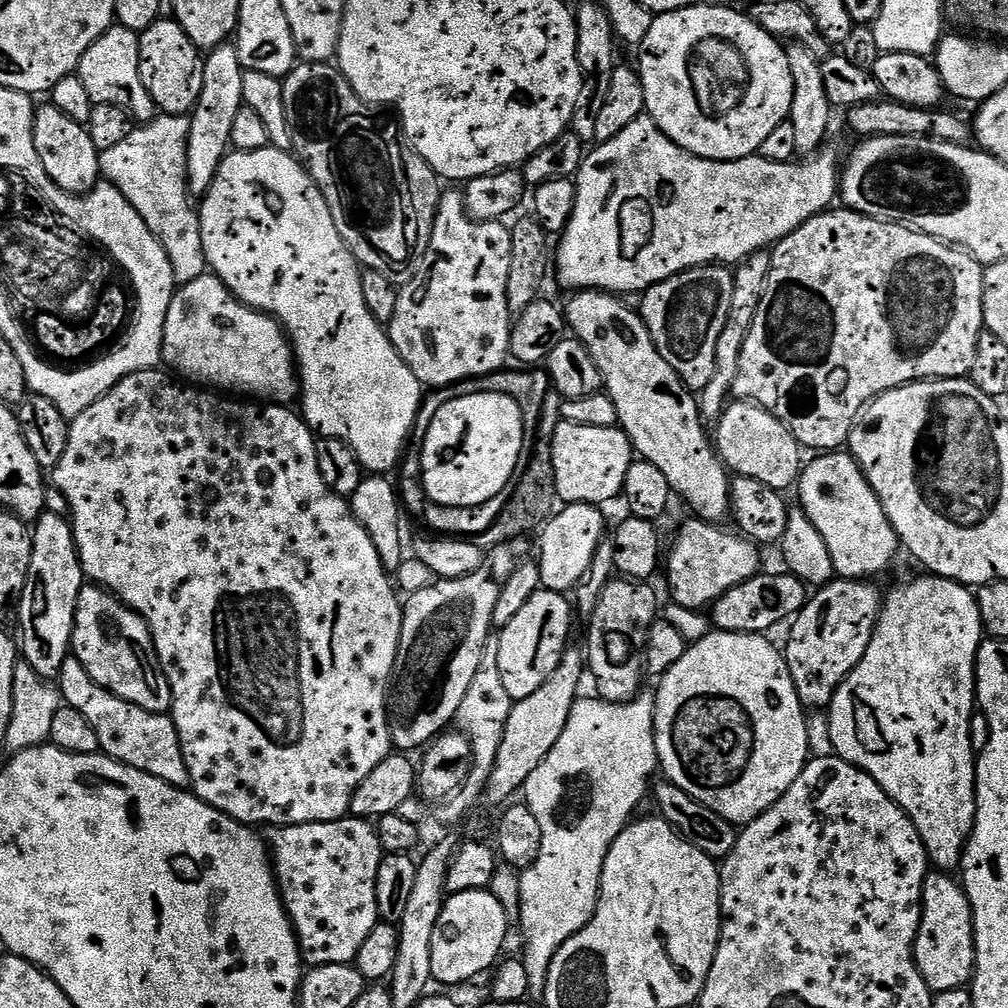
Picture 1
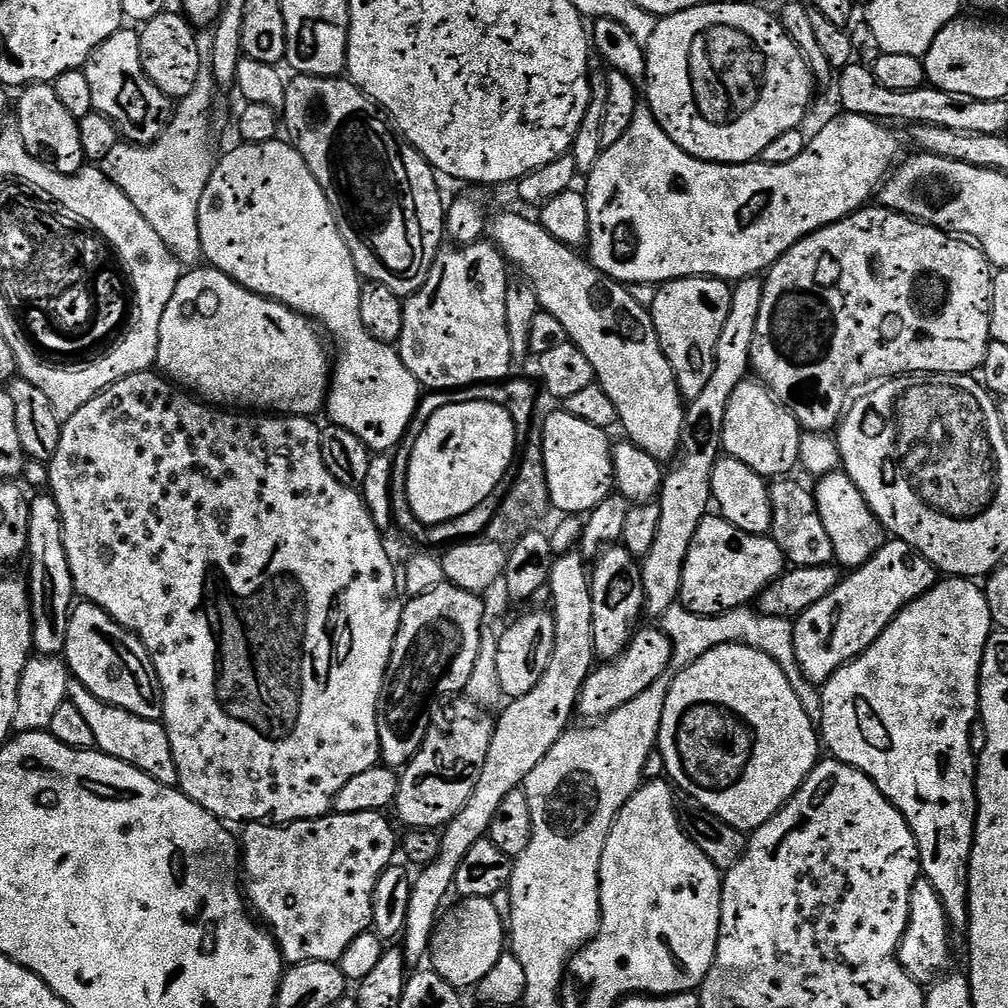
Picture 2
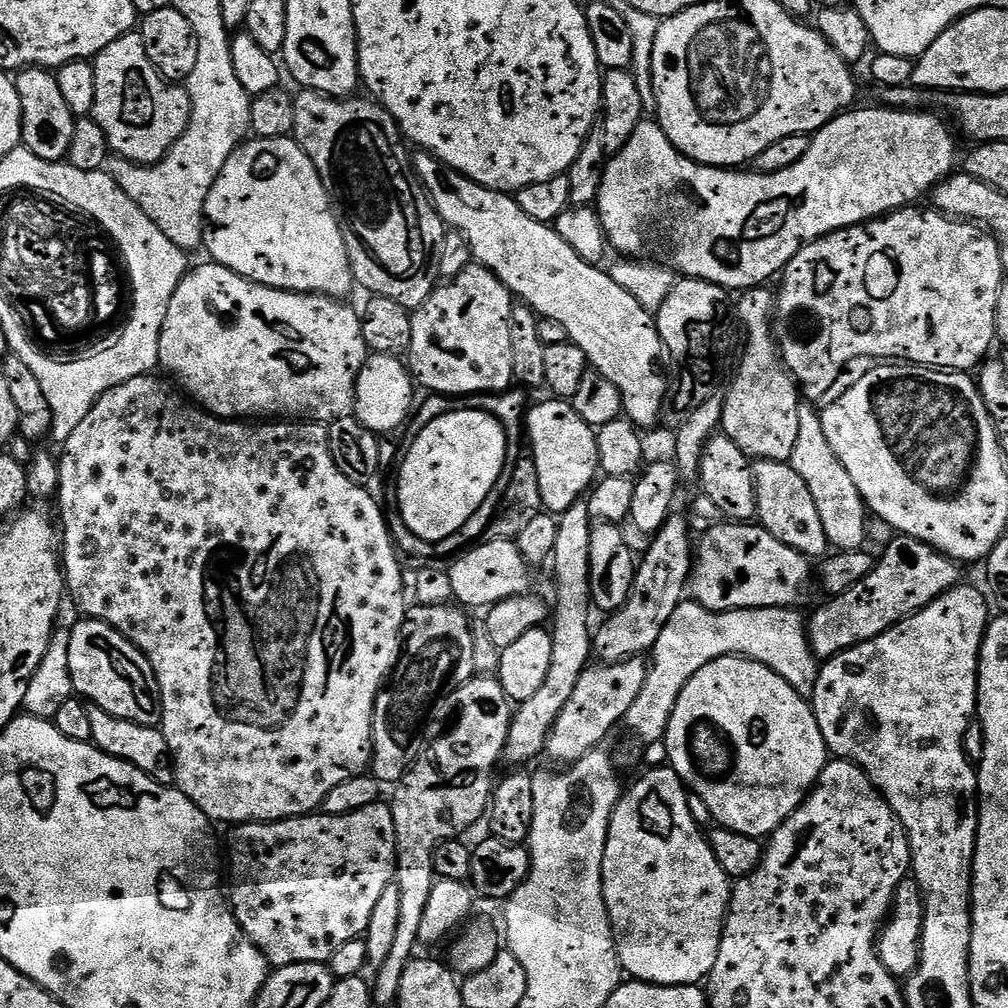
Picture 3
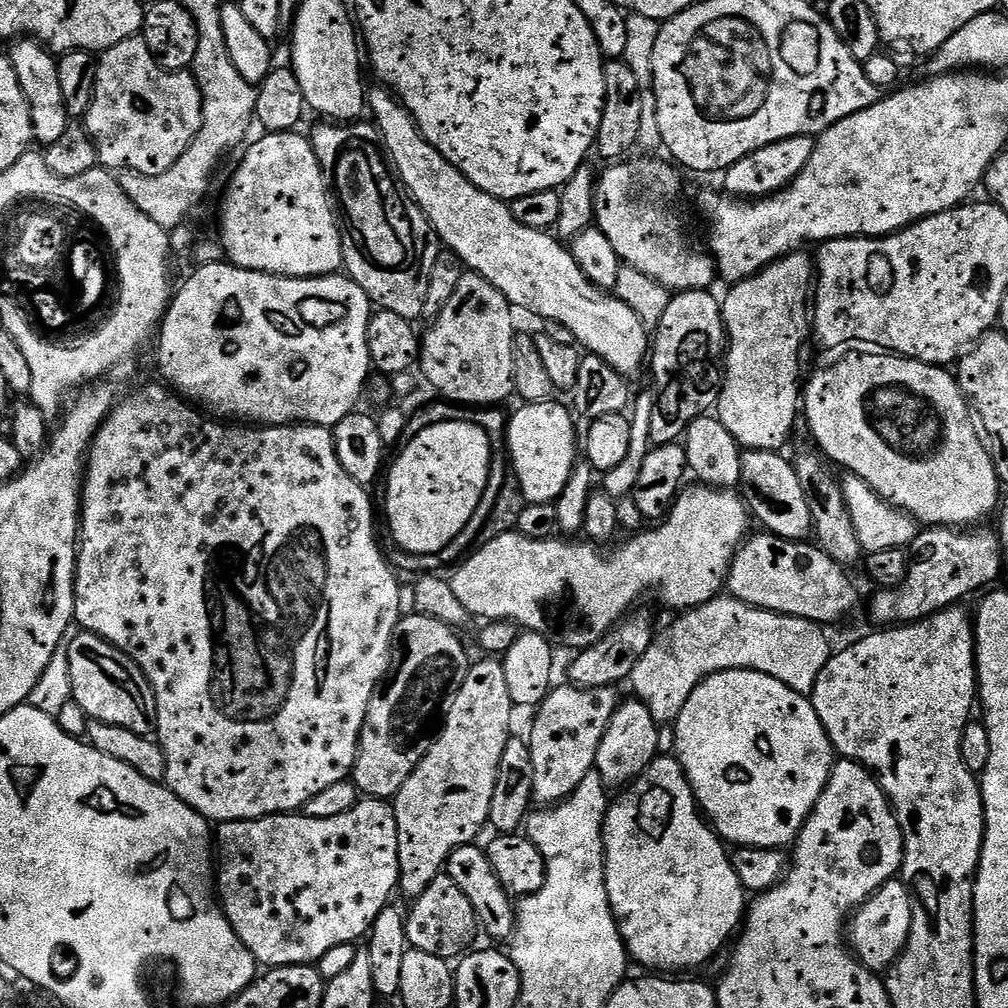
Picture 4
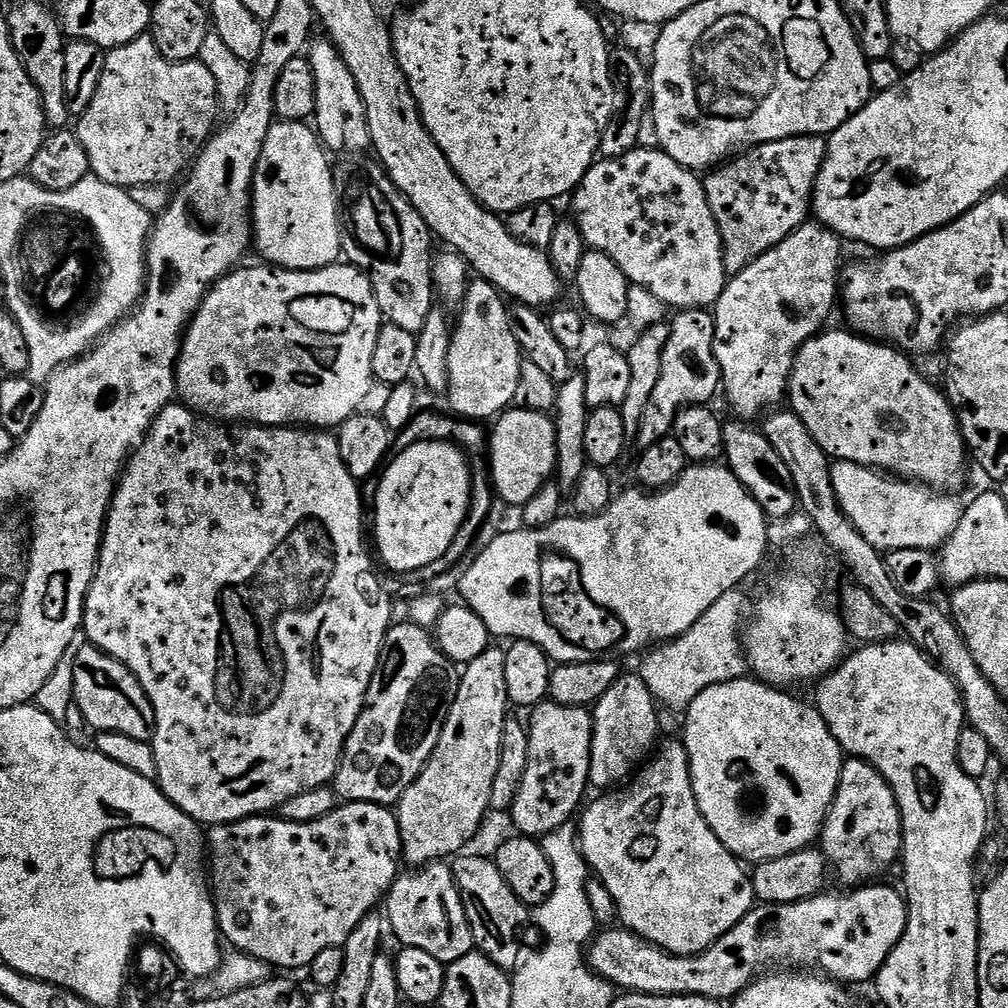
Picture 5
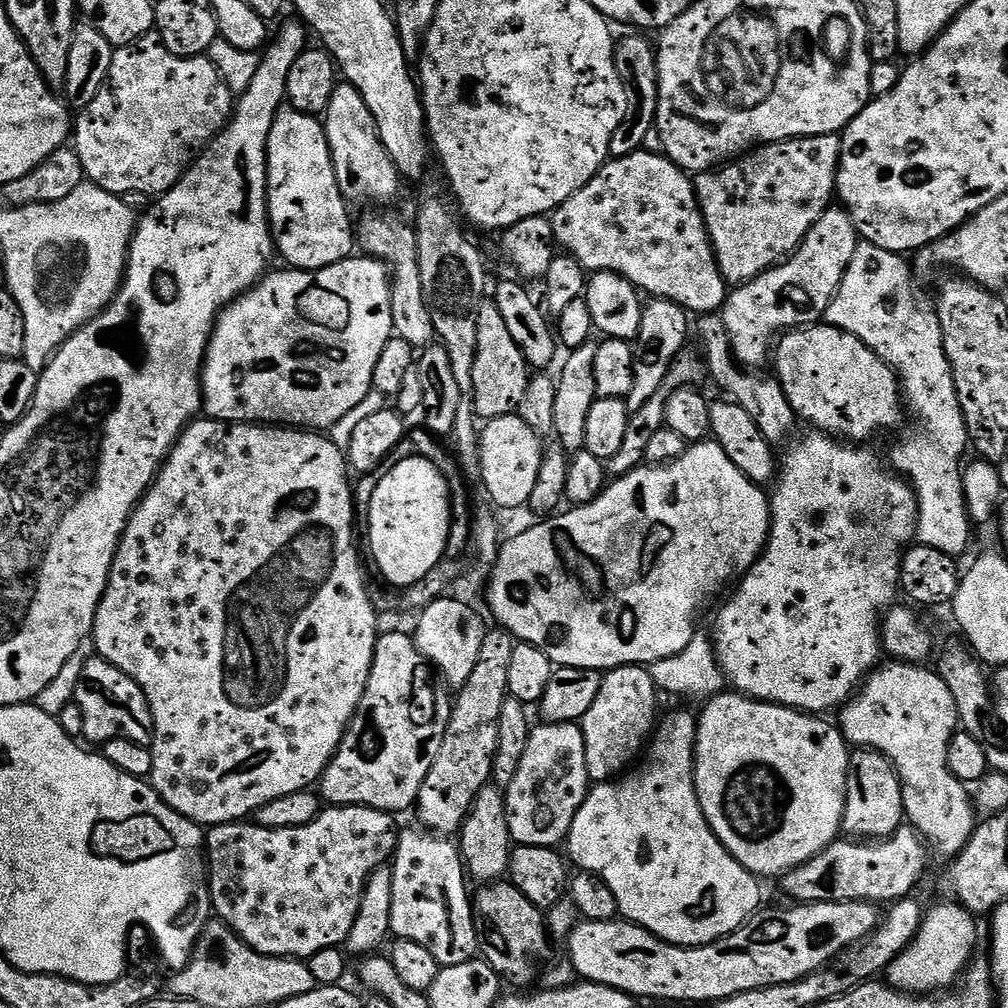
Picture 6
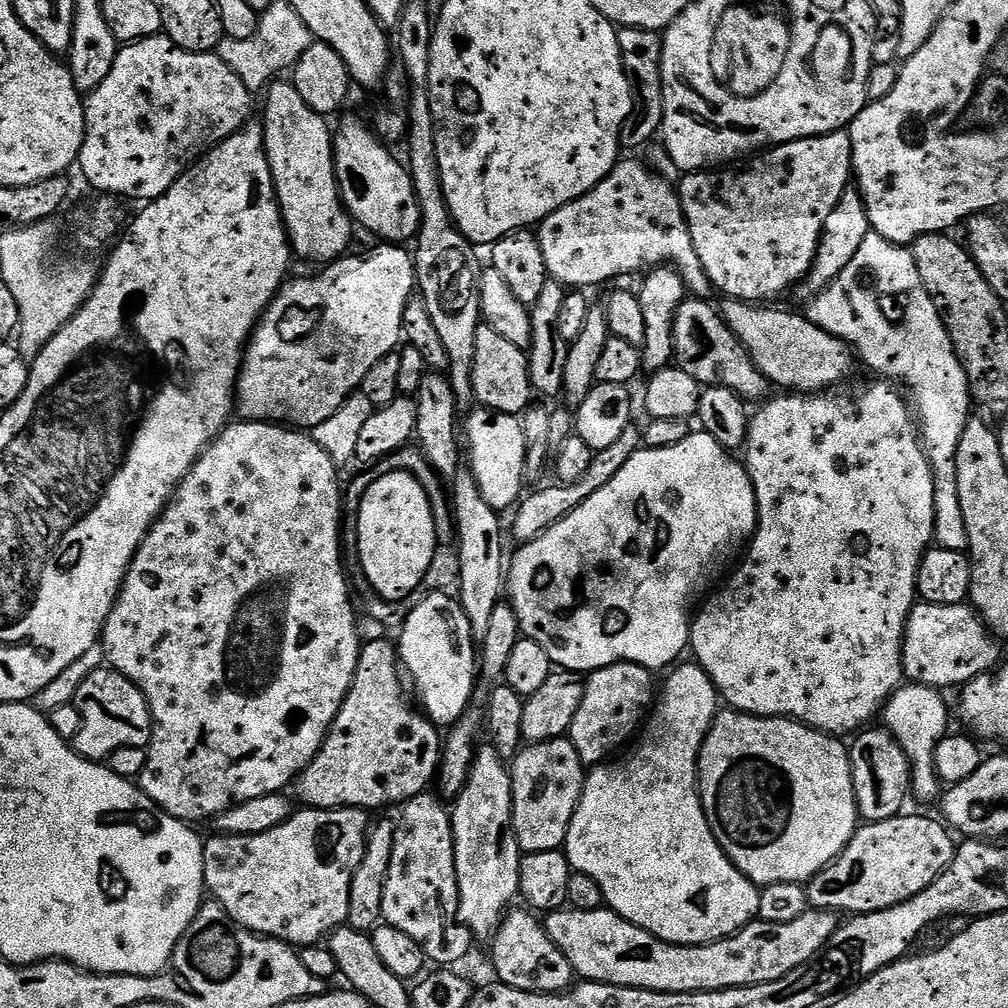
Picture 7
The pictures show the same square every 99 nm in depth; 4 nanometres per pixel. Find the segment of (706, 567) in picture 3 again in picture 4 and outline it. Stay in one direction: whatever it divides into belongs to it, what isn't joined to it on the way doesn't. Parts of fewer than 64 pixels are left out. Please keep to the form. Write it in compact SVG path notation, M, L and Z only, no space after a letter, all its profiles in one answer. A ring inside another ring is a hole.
M763 534L764 536L749 535L736 556L728 571L726 581L727 595L750 605L751 607L764 608L766 611L777 612L780 615L797 616L806 618L821 626L829 626L835 620L848 616L856 608L856 588L847 576L845 565L838 564L828 557L823 548L812 542L784 540L781 536Z

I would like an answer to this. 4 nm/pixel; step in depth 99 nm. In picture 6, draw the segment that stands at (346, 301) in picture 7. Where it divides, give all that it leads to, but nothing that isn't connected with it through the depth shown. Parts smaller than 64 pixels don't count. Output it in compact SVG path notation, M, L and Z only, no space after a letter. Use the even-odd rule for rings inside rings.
M356 254L347 260L340 260L316 272L302 272L299 270L284 270L288 272L269 271L248 292L243 292L238 299L225 306L223 312L216 317L216 326L212 329L212 336L208 339L208 352L204 355L204 367L200 373L200 387L202 389L202 408L213 420L227 420L233 424L259 422L264 426L291 426L304 430L330 430L338 418L342 418L366 394L373 391L372 379L374 366L378 366L378 358L386 342L391 340L392 315L390 314L390 294L392 282L390 269L380 260L373 260L367 254Z

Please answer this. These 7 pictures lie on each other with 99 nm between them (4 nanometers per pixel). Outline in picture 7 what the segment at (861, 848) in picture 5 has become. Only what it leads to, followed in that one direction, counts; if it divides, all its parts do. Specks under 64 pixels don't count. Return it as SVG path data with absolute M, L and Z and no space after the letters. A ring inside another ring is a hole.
M864 730L850 744L848 757L852 763L854 798L859 819L864 822L885 820L905 811L904 799L909 799L912 787L912 763L906 758L902 746L887 730Z

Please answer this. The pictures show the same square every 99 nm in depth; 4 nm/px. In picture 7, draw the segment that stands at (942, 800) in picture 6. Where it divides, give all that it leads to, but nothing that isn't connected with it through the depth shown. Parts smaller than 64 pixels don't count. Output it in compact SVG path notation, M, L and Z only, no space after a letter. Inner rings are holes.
M905 683L896 689L896 693L888 700L882 709L883 727L902 746L906 758L912 763L913 797L920 800L932 800L941 795L942 781L935 768L935 748L941 739L949 735L948 704L941 693L924 684Z

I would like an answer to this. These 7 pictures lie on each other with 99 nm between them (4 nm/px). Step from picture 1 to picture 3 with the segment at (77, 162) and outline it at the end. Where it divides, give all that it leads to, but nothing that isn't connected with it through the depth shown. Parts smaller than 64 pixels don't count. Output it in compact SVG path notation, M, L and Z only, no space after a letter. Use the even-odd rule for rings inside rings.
M25 68L15 77L18 98L22 102L22 144L43 160L63 161L74 139L77 117L62 98L55 75L47 68Z

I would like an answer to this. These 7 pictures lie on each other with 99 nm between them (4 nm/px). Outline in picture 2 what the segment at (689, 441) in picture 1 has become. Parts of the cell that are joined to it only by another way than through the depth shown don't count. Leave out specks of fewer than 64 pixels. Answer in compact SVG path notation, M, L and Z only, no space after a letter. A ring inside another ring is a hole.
M504 212L497 220L495 217L491 221L490 236L505 261L512 266L517 264L520 267L519 275L532 281L541 309L554 314L554 318L566 326L569 341L576 344L586 358L590 358L590 366L594 366L596 371L595 383L610 394L619 427L624 427L628 435L625 437L656 460L671 461L680 450L686 404L680 387L676 385L674 370L660 345L660 335L656 333L651 311L645 305L643 308L620 281L602 275L577 249L568 248L555 240L535 219L527 220L516 212Z

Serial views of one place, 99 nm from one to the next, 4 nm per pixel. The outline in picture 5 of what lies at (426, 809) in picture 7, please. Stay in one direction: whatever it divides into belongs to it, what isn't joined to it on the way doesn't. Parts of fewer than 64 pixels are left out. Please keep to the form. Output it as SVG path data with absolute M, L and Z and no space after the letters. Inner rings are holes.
M437 862L425 864L415 870L408 870L408 873L406 872L397 875L396 881L392 884L392 889L388 891L386 897L386 905L388 904L386 924L391 935L393 932L401 940L399 943L403 947L426 950L426 954L438 958L438 962L442 962L446 966L458 962L458 958L470 954L476 948L476 939L472 933L470 922L466 918L464 903L460 897L460 891L451 867L447 863Z

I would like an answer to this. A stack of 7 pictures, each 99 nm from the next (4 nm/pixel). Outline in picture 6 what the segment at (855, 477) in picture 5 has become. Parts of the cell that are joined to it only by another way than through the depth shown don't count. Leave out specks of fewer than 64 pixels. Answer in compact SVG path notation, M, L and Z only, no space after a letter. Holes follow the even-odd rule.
M867 242L857 243L854 258L826 310L823 323L838 330L846 330L846 334L854 334L854 338L866 342L866 346L870 346L870 350L874 350L874 354L878 354L878 358L882 358L882 362L889 364L896 373L903 399L911 415L912 412L916 415L916 428L909 430L908 437L901 444L893 446L890 464L899 475L911 483L916 492L916 540L934 550L942 550L942 554L960 558L972 540L972 528L974 529L964 497L962 471L962 465L965 463L964 451L969 451L970 448L966 418L958 402L958 386L954 386L954 374L950 358L946 358L940 323L935 311L928 309L927 312L920 305L920 300L916 297L916 288L912 285L912 272L904 260L907 259L903 255L882 250L882 246L874 246Z

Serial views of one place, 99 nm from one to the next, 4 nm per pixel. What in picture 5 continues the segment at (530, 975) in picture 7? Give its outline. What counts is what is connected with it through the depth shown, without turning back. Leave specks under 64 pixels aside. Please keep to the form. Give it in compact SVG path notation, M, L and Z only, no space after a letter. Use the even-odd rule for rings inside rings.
M457 855L451 861L450 867L464 903L466 918L476 939L476 948L489 956L498 967L505 970L515 969L521 959L520 931L523 930L524 923L527 920L529 923L530 920L529 905L522 903L514 894L514 890L510 890L506 878L502 878L502 870L498 870L495 859L488 857L487 860L484 856L468 855Z

